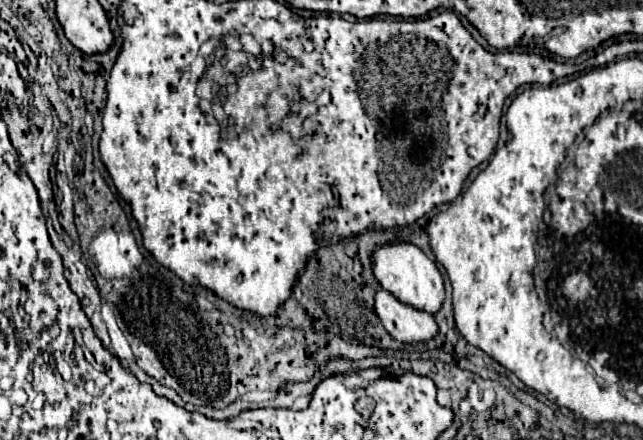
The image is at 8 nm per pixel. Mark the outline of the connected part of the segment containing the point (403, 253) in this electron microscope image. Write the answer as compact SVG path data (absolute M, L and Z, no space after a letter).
M396 242L384 244L374 252L374 274L384 290L396 296L402 304L408 304L416 310L436 314L444 302L444 282L436 264L414 244Z

